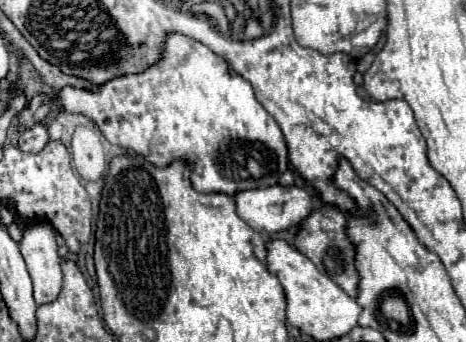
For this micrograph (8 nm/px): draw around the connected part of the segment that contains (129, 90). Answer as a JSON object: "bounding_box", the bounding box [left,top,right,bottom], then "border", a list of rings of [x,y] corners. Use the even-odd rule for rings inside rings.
{"bounding_box":[59,34,289,196],"border":[[[171,34],[167,38],[163,58],[147,72],[111,80],[99,86],[97,92],[63,88],[59,92],[59,104],[69,112],[89,116],[111,144],[131,148],[155,166],[167,166],[175,158],[191,160],[191,182],[197,192],[223,192],[233,196],[241,190],[267,188],[275,186],[287,170],[289,160],[281,128],[257,102],[251,84],[241,76],[229,74],[229,66],[221,56],[183,34]]]}

